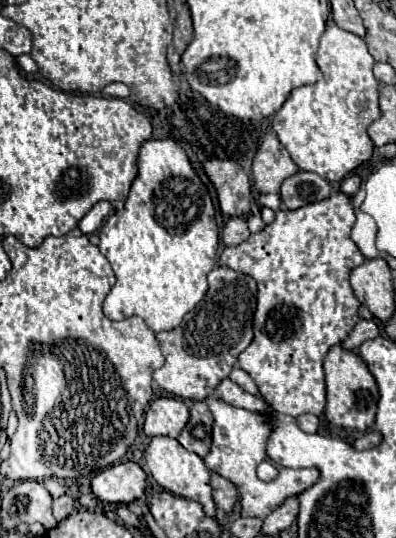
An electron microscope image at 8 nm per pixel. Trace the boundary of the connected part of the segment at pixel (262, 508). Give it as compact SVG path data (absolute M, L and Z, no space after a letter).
M208 396L204 400L214 416L214 428L212 428L212 448L210 454L204 458L204 464L230 480L240 494L240 514L244 518L256 516L256 518L266 518L270 512L274 512L286 498L290 496L300 496L304 490L314 486L320 480L320 472L316 468L278 468L278 478L272 482L262 482L256 476L256 466L266 460L266 442L268 436L272 434L272 420L270 414L258 414L258 412L248 412L244 408L236 408L232 404L226 404L218 396Z

